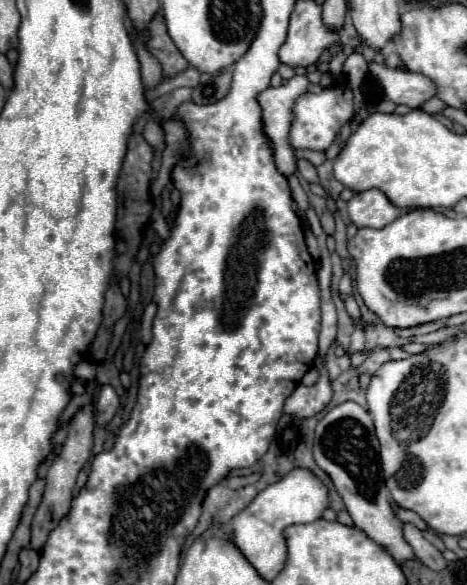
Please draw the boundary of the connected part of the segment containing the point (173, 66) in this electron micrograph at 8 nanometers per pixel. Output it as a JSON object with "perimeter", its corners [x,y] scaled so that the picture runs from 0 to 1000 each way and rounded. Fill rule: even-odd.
{"perimeter":[[[334,27],[325,34],[325,41],[317,44],[317,51],[325,62],[317,72],[317,82],[343,103],[343,109],[351,116],[351,130],[373,130],[373,126],[398,120],[403,106],[390,99],[390,92],[381,89],[381,82],[373,79],[364,62],[355,58],[355,44],[351,44],[347,27]]]}

